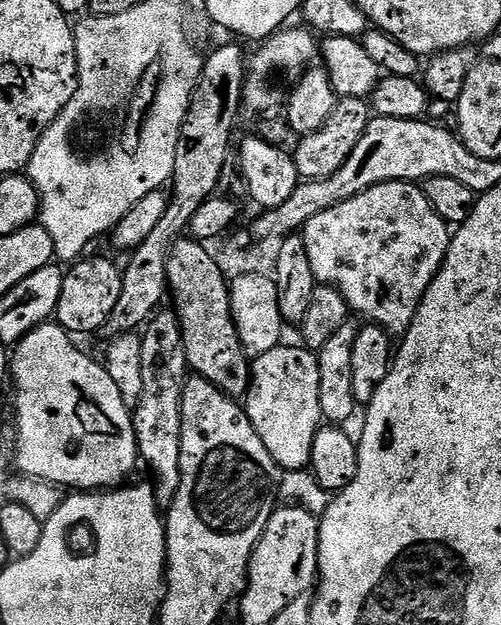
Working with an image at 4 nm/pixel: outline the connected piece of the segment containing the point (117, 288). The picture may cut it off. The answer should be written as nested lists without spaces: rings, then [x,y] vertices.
[[[81,257],[67,267],[54,315],[58,325],[73,336],[103,331],[110,320],[110,312],[114,312],[114,304],[118,304],[118,296],[124,291],[124,276],[119,265],[116,267],[108,258],[88,257]]]

